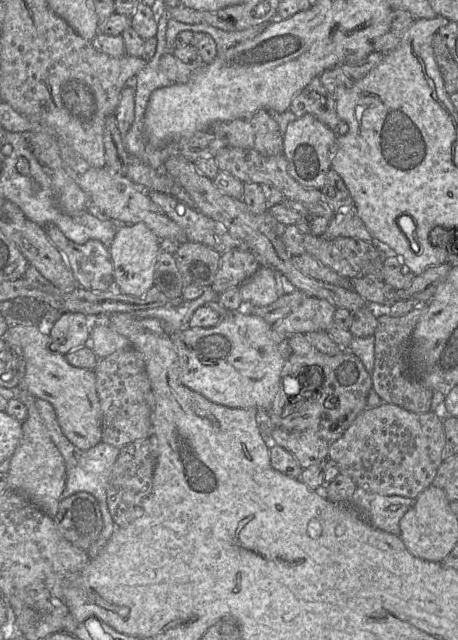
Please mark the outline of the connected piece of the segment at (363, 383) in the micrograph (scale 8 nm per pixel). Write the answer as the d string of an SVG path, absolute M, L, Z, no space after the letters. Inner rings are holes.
M313 350L304 356L292 353L282 368L280 377L279 389L272 404L267 412L261 414L267 415L274 427L288 431L309 430L327 440L329 443L340 438L356 417L367 408L367 397L369 392L372 390L372 374L367 372L361 360L349 350L343 350L343 352L334 356L326 355L317 350ZM311 365L317 365L322 368L323 381L321 385L318 388L307 386L295 395L287 394L284 385L285 377L295 379L297 386L300 386L301 383L300 380L298 380L299 375L303 373L304 367L309 367Z

